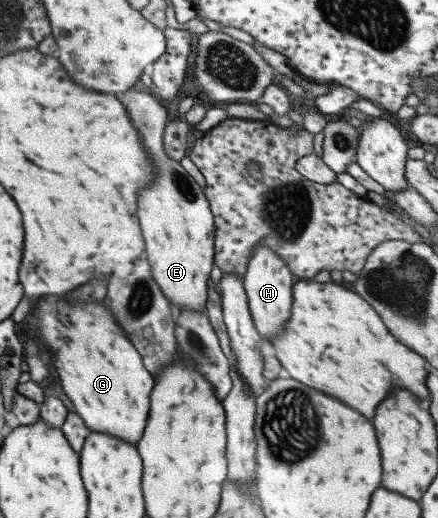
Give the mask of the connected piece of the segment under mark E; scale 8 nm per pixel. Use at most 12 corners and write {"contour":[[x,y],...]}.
{"contour":[[128,90],[156,180],[136,216],[170,308],[203,312],[213,216],[162,150],[166,108]]}

